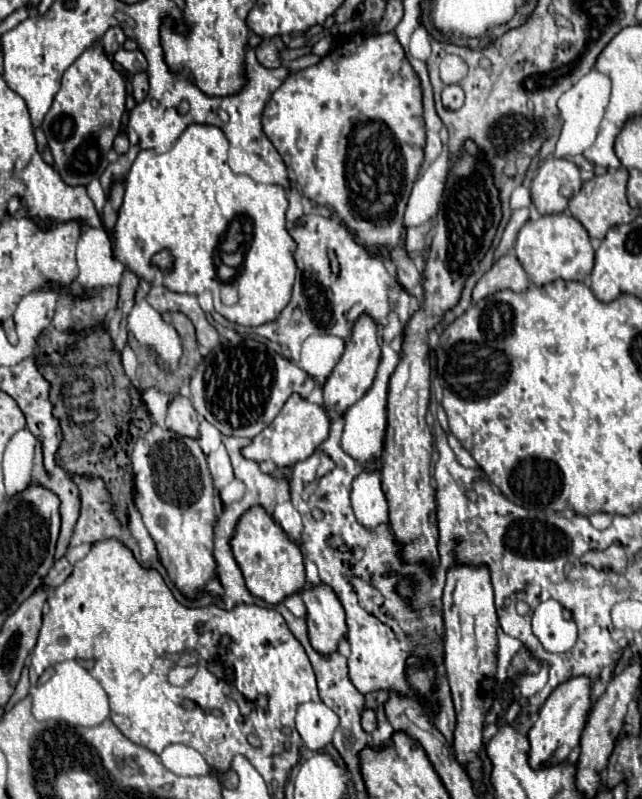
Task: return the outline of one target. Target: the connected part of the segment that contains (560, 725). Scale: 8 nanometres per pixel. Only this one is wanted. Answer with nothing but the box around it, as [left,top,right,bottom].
[528,676,592,770]

